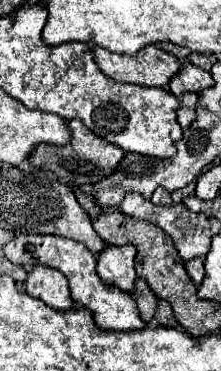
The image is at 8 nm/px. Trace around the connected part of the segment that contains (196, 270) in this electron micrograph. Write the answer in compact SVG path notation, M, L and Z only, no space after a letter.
M191 259L191 261L185 261L185 269L189 273L189 277L195 281L195 285L201 285L203 281L203 259Z

